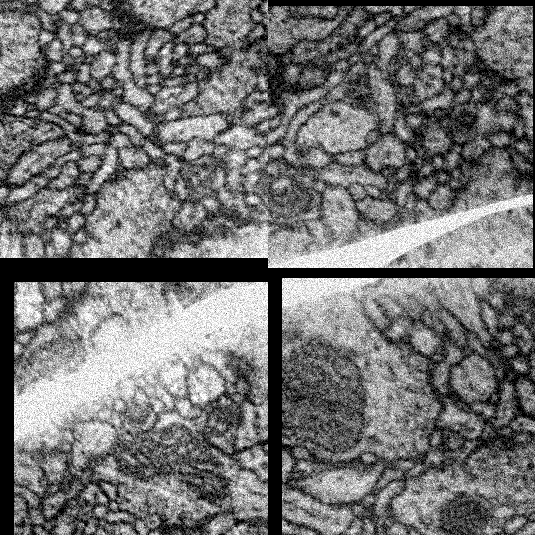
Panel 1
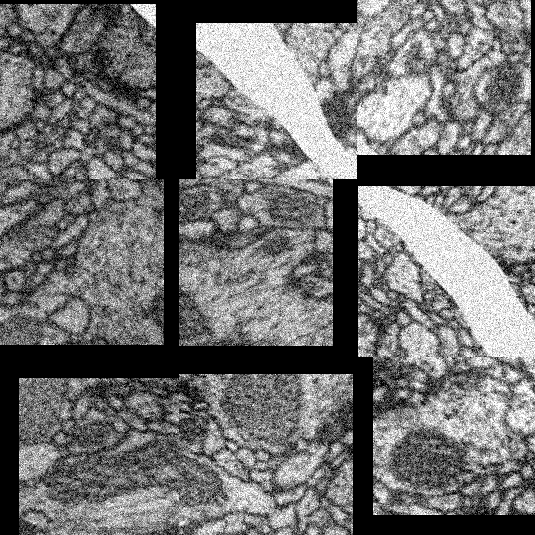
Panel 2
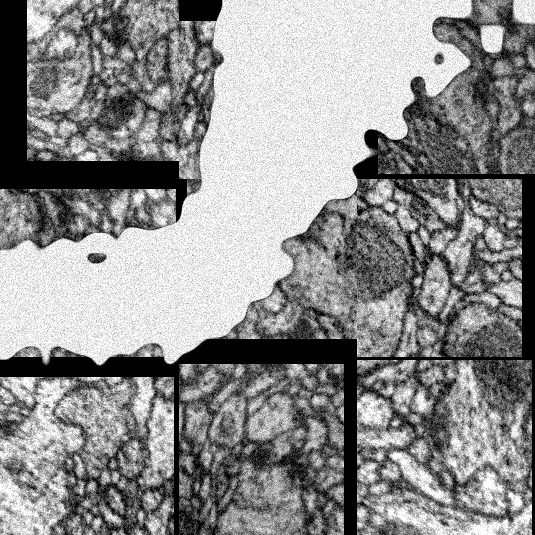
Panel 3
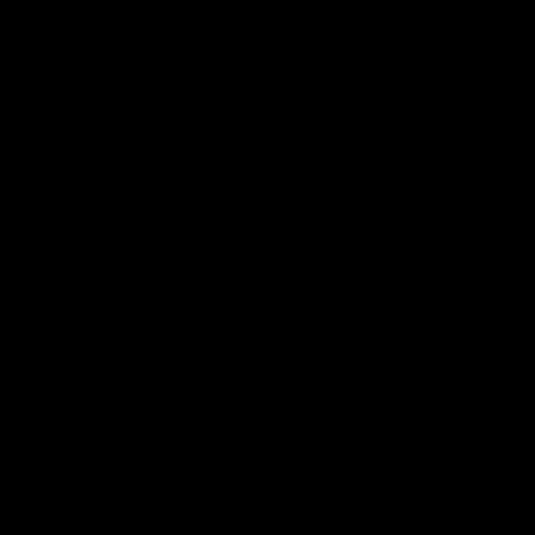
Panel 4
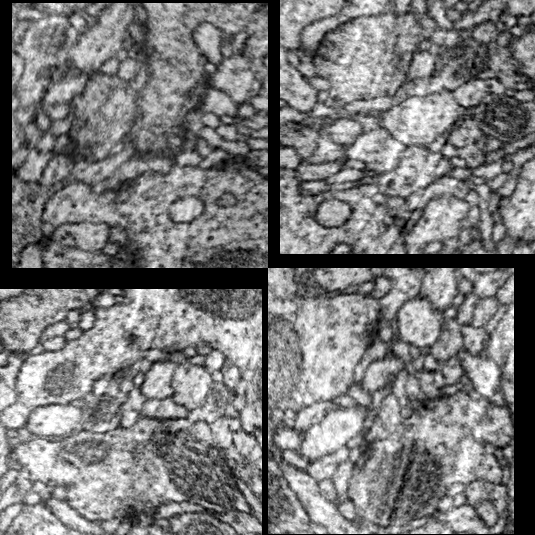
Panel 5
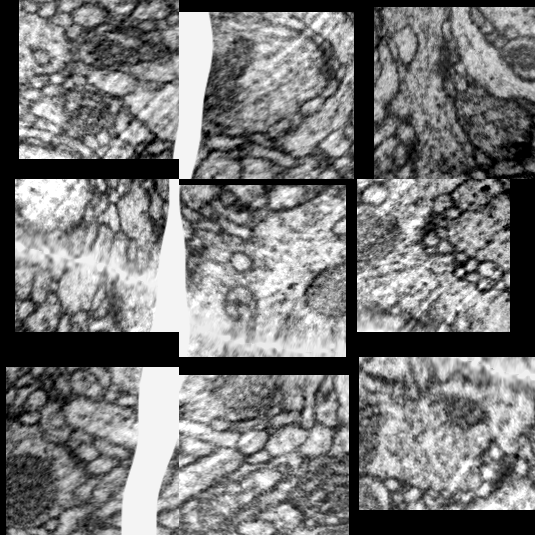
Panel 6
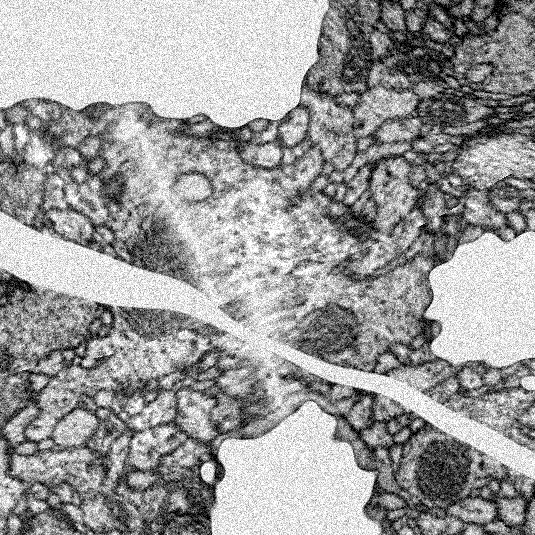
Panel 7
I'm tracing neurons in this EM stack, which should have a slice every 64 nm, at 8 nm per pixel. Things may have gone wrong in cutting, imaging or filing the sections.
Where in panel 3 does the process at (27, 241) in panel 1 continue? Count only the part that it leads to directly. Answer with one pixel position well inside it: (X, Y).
(204, 58)

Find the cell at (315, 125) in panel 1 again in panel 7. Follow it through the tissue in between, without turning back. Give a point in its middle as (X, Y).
(381, 104)

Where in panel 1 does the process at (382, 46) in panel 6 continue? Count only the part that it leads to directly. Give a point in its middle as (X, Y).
(195, 34)

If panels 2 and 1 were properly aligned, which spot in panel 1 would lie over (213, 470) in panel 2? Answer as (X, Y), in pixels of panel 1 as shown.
(238, 473)

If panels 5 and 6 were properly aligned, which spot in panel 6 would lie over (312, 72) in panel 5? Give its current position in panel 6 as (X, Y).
(319, 96)

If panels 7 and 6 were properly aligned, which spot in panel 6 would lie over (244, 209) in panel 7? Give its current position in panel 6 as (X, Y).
(291, 242)

